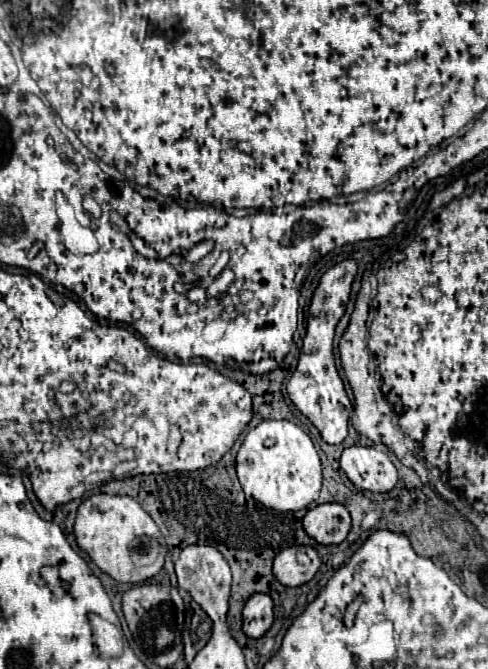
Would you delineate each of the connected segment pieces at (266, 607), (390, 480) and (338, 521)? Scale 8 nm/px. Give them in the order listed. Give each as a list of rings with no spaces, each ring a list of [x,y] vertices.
[[[253,594],[243,608],[243,632],[261,638],[273,624],[273,600],[267,594]]]
[[[345,448],[341,454],[341,468],[359,490],[389,492],[397,484],[397,470],[393,462],[377,448]]]
[[[319,504],[307,510],[303,528],[319,544],[341,544],[351,530],[351,516],[343,504]]]

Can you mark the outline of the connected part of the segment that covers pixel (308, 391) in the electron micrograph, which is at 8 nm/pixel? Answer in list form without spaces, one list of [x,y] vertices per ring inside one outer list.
[[[343,260],[335,266],[331,266],[319,280],[317,290],[313,292],[311,304],[309,304],[309,318],[307,318],[307,336],[303,340],[303,348],[299,354],[297,370],[289,378],[287,394],[291,402],[297,406],[301,414],[309,418],[309,422],[321,432],[321,438],[327,444],[341,444],[347,438],[347,424],[349,416],[353,412],[353,406],[345,394],[343,380],[335,368],[333,360],[333,334],[335,326],[341,320],[353,278],[357,274],[357,264],[353,260]]]

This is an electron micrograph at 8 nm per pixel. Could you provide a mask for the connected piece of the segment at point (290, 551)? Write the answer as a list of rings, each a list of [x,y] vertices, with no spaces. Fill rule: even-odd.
[[[291,546],[281,550],[273,560],[273,576],[283,586],[301,586],[309,582],[319,570],[321,560],[311,546]],[[297,554],[307,554],[309,562],[299,564]]]

